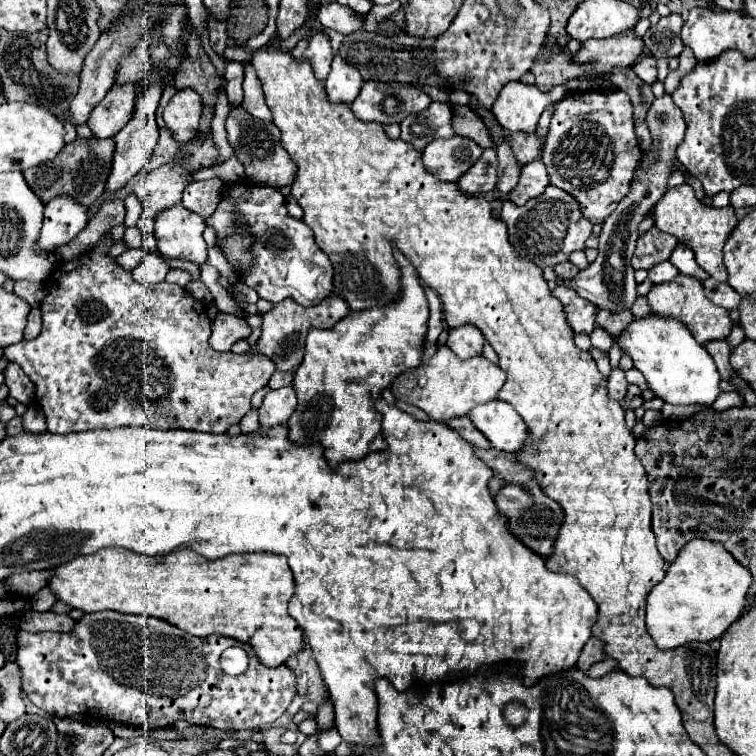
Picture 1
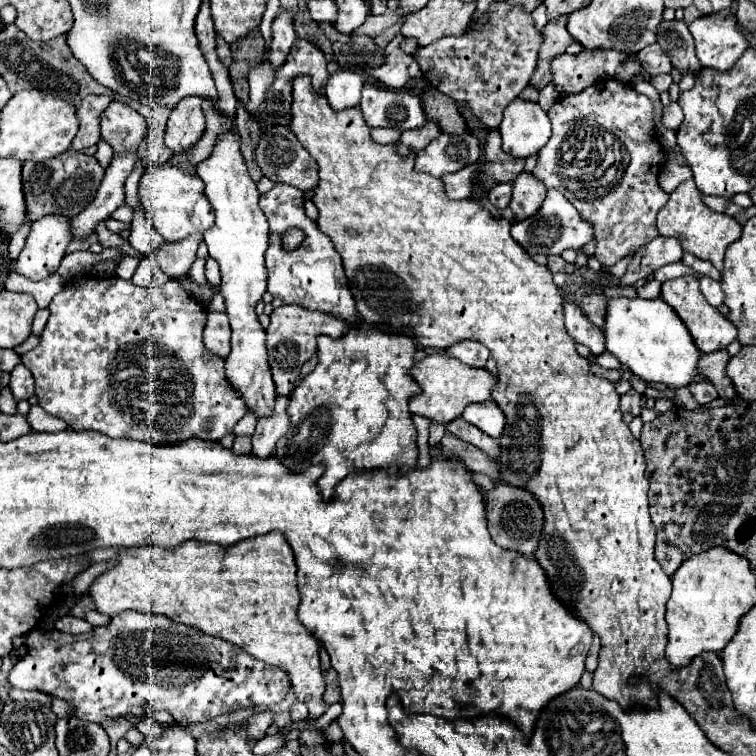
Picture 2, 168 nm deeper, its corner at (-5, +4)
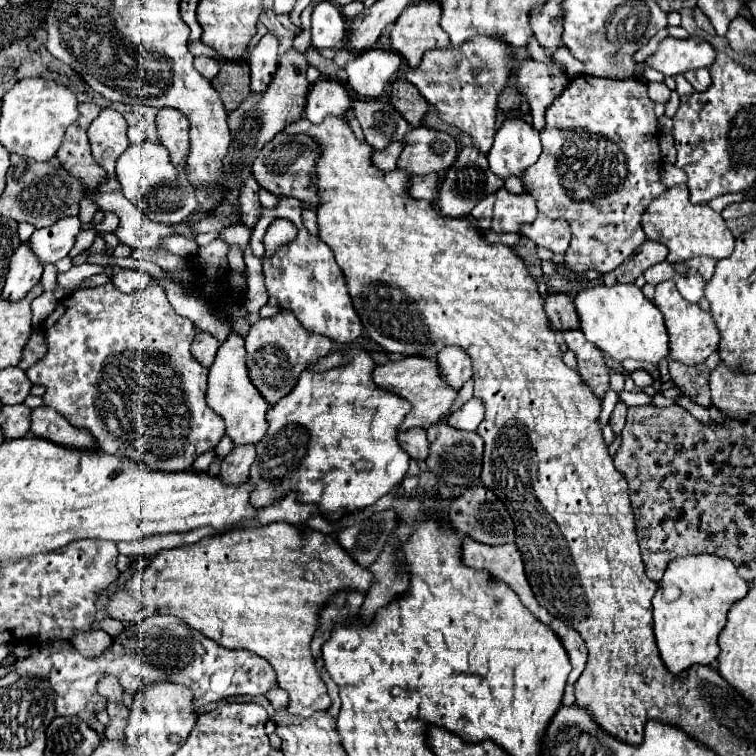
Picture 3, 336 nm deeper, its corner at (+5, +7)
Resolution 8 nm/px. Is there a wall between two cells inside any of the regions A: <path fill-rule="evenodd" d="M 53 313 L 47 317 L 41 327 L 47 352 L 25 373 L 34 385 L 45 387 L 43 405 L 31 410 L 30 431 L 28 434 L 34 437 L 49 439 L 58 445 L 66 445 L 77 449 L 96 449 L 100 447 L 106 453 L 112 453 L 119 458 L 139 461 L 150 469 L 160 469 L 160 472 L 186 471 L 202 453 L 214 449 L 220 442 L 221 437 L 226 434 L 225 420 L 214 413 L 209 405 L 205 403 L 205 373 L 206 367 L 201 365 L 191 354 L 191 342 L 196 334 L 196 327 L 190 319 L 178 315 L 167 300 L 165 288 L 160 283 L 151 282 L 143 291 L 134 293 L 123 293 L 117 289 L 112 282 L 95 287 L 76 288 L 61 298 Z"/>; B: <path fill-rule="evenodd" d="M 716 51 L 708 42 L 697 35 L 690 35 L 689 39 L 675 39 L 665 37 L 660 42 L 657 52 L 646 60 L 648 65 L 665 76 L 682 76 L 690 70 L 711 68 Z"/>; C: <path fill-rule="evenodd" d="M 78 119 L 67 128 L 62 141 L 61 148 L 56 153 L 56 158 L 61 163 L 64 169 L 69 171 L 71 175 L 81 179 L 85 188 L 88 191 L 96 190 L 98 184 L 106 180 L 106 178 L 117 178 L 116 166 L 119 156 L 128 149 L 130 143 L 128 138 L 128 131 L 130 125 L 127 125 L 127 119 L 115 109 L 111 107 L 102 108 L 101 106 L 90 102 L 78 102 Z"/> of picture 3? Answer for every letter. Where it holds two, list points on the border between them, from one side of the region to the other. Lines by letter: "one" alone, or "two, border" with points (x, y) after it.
A: two, border (43, 405), (50, 406), (59, 412), (75, 427), (84, 428), (99, 446)
B: one
C: two, border (102, 108), (90, 123), (87, 130), (87, 138), (92, 158), (108, 176)

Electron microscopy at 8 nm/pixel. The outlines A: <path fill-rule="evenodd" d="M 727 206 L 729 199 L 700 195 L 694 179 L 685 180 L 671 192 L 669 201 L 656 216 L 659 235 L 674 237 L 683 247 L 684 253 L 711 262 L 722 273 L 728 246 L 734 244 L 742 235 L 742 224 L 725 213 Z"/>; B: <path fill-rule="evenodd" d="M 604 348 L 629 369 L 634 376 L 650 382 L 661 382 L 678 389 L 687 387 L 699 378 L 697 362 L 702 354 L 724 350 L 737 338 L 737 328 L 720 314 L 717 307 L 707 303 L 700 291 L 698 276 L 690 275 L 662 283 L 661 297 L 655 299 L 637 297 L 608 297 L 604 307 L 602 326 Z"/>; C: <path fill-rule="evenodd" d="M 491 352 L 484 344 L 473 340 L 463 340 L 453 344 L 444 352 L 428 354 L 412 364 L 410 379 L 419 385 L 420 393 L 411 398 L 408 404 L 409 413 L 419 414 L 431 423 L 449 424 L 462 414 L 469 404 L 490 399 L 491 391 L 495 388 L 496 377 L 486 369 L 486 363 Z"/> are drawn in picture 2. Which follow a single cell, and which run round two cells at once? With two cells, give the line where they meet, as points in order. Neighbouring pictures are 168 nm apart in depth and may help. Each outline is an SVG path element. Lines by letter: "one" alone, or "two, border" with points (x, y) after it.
A: two, border (700, 195), (700, 199), (712, 210), (724, 213)
B: two, border (660, 298), (672, 309), (686, 327), (694, 346), (702, 353)
C: two, border (443, 352), (472, 367), (484, 369)

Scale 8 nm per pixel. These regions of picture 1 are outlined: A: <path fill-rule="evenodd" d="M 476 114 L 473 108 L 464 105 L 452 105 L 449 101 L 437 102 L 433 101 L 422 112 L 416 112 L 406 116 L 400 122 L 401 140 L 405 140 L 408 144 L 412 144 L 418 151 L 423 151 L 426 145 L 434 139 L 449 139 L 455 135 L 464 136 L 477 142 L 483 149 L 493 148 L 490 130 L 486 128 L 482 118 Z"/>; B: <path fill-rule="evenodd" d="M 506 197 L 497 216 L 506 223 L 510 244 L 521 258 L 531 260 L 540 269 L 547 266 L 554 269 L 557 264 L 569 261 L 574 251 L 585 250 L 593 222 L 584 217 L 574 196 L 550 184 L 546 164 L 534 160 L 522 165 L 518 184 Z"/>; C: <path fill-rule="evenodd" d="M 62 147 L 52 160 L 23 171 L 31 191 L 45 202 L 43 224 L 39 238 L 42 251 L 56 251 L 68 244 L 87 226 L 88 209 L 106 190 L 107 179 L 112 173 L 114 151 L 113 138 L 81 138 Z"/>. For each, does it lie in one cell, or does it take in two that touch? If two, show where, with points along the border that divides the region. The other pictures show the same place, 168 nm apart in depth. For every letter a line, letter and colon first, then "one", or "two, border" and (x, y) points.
A: two, border (453, 105), (452, 127), (455, 134)
B: two, border (549, 183), (540, 193), (523, 204), (516, 204), (507, 199)
C: two, border (45, 203), (55, 195), (68, 193), (78, 202), (84, 203), (88, 207)

